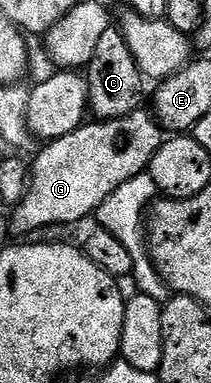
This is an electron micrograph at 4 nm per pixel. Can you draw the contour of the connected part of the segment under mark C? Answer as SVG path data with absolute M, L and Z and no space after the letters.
M111 25L104 31L95 48L95 57L91 57L84 76L89 82L89 111L94 120L118 119L127 117L127 113L142 110L141 98L145 95L147 80L135 57L131 57L131 48L127 45L127 37L123 37L120 26Z

